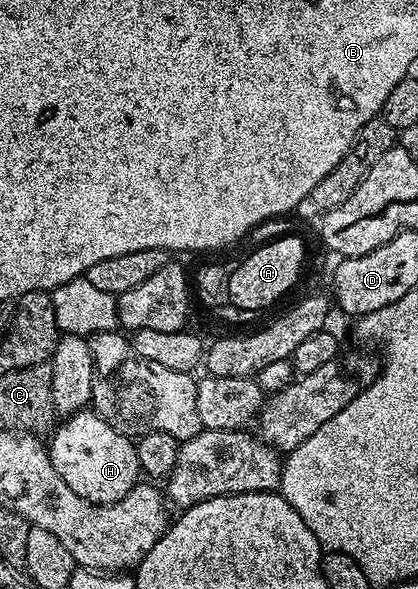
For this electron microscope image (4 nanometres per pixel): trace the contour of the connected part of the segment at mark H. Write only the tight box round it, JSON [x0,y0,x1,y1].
[48,408,138,506]

